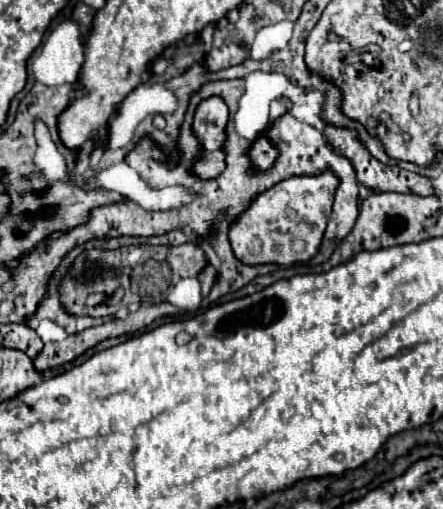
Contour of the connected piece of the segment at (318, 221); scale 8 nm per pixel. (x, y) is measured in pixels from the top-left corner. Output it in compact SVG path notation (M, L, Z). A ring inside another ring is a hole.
M325 169L317 175L295 175L253 197L251 205L229 227L235 257L245 265L291 265L309 261L321 245L339 177Z

